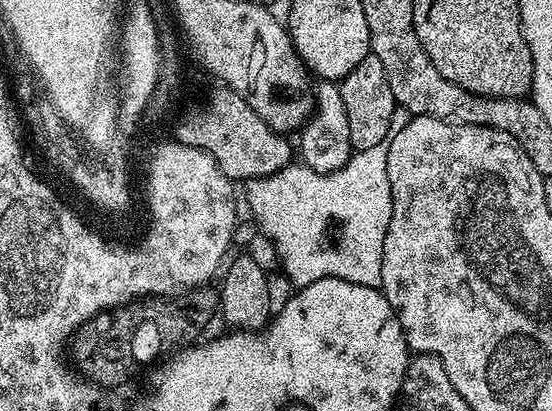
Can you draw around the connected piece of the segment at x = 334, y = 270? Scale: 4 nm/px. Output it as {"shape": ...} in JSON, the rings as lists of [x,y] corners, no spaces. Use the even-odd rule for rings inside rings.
{"shape":[[[387,142],[362,149],[350,157],[342,169],[318,173],[303,165],[289,165],[278,173],[247,180],[248,207],[264,235],[276,246],[282,274],[299,289],[323,279],[345,279],[358,285],[379,287],[382,277],[382,241],[390,229],[392,194],[386,177]]]}

